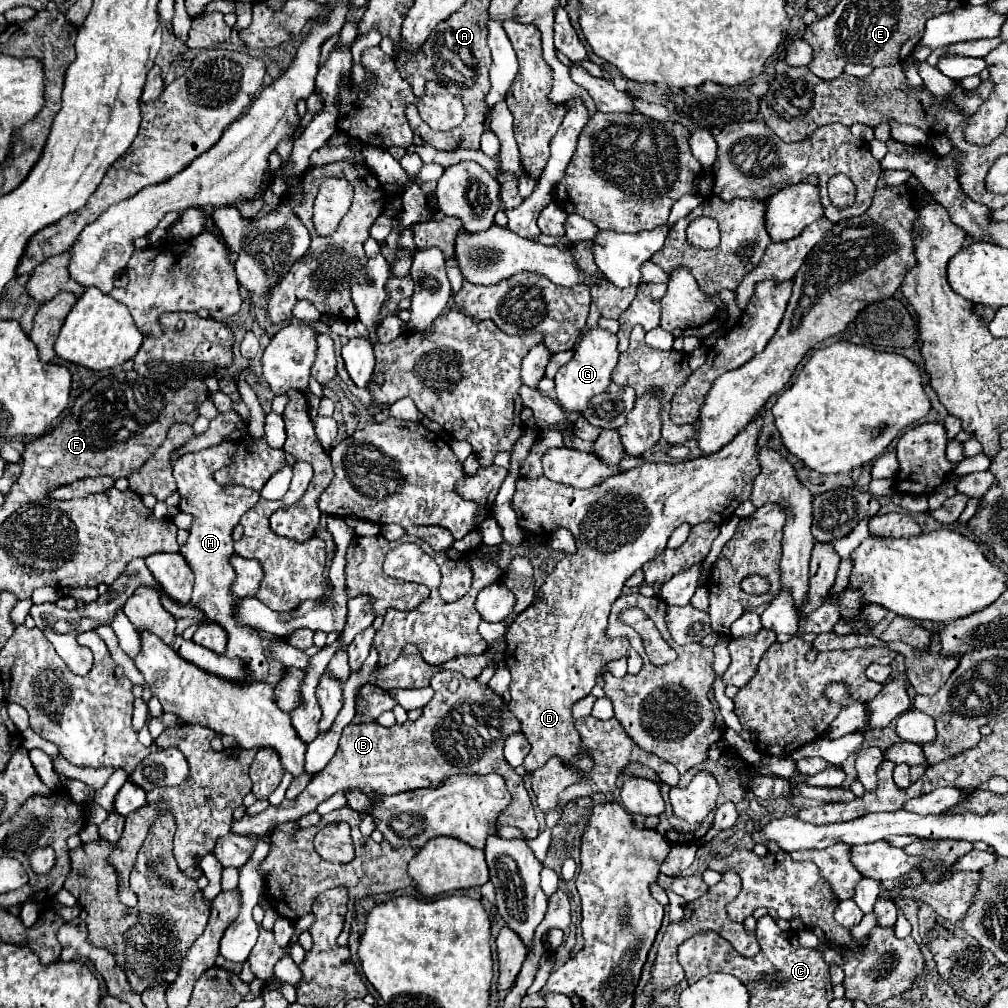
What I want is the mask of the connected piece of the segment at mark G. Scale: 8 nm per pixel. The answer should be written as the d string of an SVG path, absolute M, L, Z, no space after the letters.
M594 328L590 330L588 334L584 334L582 342L578 344L576 352L574 352L574 358L562 366L554 378L556 382L556 396L558 396L558 402L560 406L566 410L566 412L578 412L582 414L582 410L586 410L586 406L590 404L590 400L602 392L606 392L606 388L610 386L612 378L612 370L616 368L618 364L618 338L602 328Z

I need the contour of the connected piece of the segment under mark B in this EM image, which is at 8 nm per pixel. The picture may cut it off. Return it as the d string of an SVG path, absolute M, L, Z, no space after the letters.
M456 670L438 672L430 680L430 686L434 690L434 698L426 704L424 714L416 722L408 720L402 726L396 724L390 728L384 728L376 722L346 726L334 758L310 780L298 798L284 800L280 806L268 806L268 810L262 814L244 816L232 824L232 832L242 836L264 836L268 828L276 828L284 822L296 822L298 818L314 812L316 806L328 800L332 794L346 788L358 788L368 796L380 796L416 788L434 788L442 784L444 778L454 774L496 772L506 780L506 788L512 794L512 802L502 812L502 816L498 816L498 824L516 826L524 832L526 838L536 838L538 822L522 776L514 772L502 754L506 736L518 732L520 722L510 714L504 700L492 694L488 686L474 684L474 680L468 680Z

